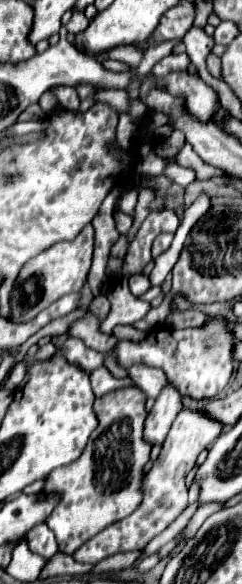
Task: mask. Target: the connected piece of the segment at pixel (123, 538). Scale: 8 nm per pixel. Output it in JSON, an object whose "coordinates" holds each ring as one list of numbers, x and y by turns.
{"coordinates":[[182,410,164,444,160,450,160,456,156,458,154,466,142,480,142,504,124,520,110,524,102,532,98,532,94,538,90,538,84,546,80,546,74,552,74,560,84,564,96,564,112,554,118,552,132,552,142,550,154,536,164,532,188,506,188,486,186,486,186,474,196,466,196,458,202,450,208,448,222,432,222,424,206,418,200,410]]}

